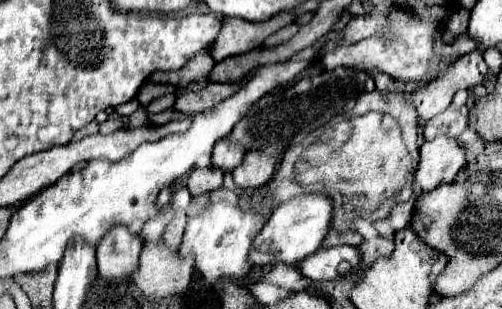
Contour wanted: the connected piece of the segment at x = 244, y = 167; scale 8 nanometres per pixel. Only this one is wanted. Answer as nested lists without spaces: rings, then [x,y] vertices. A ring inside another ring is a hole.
[[[248,151],[242,165],[234,169],[234,183],[242,189],[258,189],[272,179],[274,171],[276,171],[276,157],[268,157],[262,151]]]

